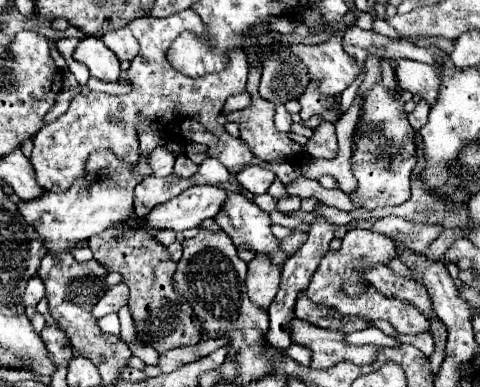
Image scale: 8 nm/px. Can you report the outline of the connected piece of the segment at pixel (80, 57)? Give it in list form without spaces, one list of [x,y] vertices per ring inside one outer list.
[[[82,38],[78,48],[74,50],[74,60],[88,66],[90,76],[102,82],[114,82],[120,76],[120,60],[112,56],[100,38]]]

